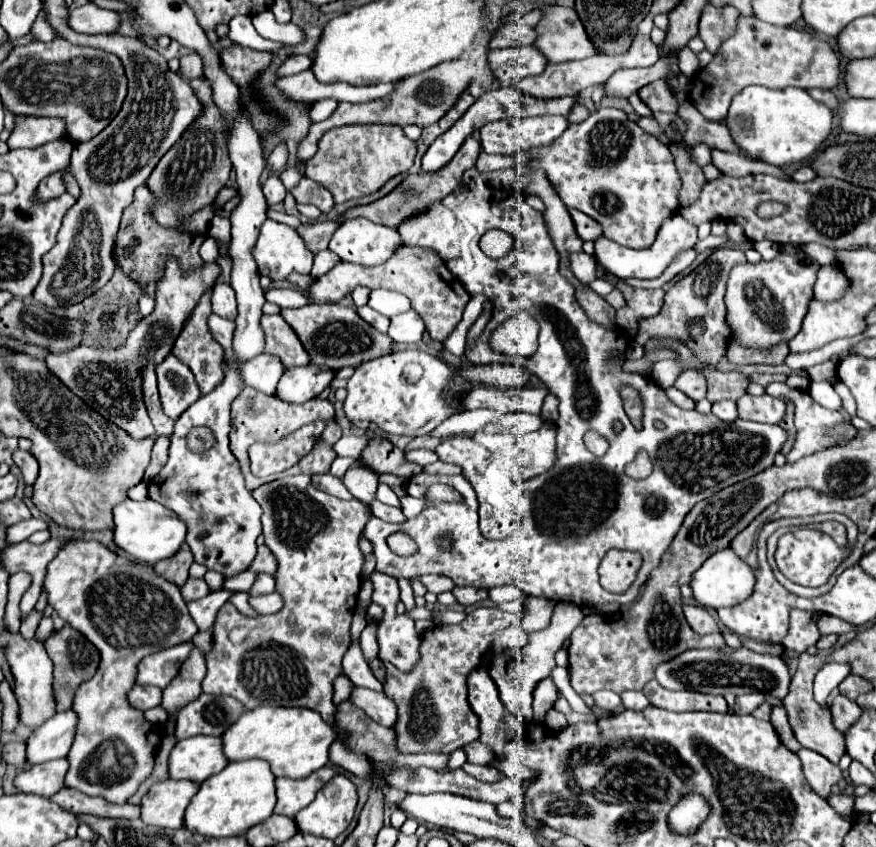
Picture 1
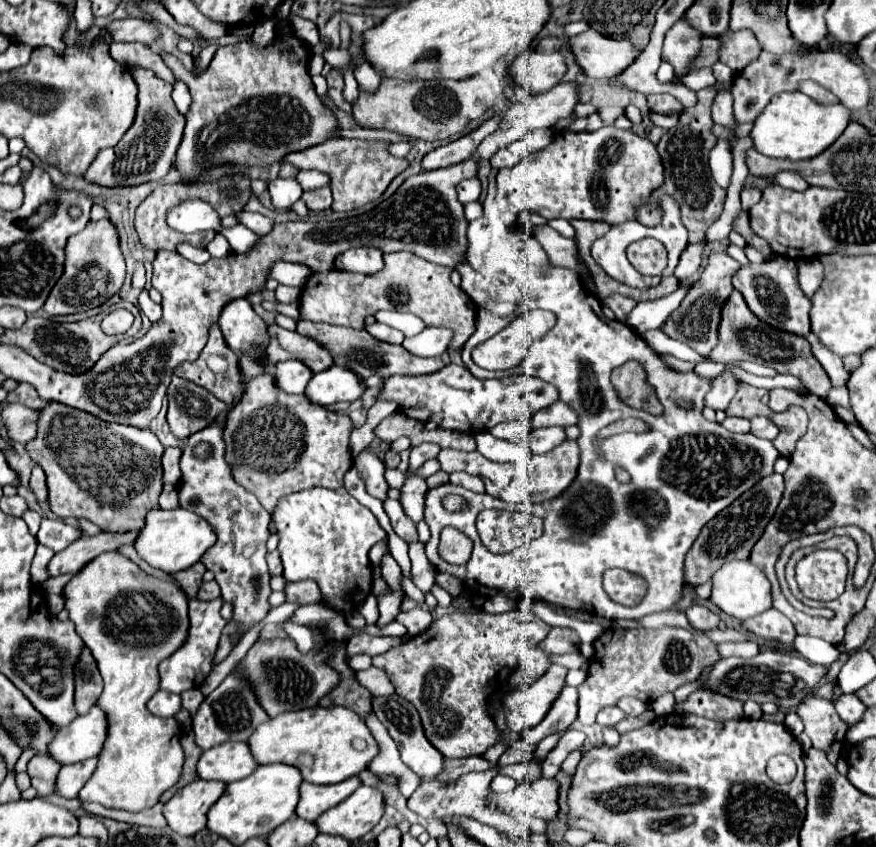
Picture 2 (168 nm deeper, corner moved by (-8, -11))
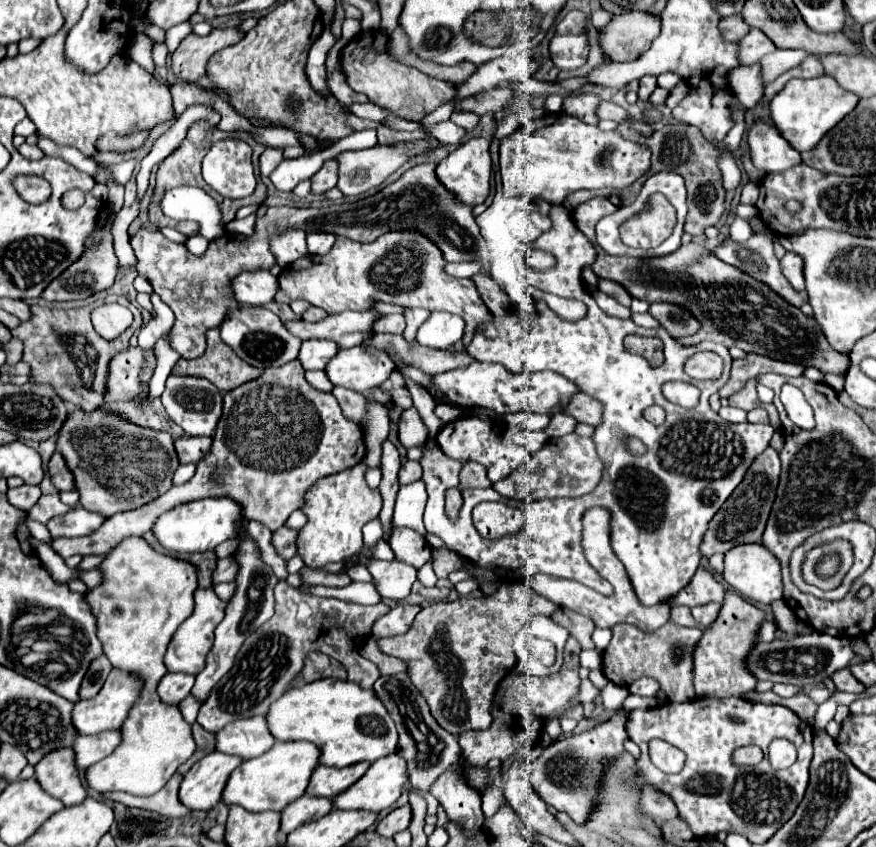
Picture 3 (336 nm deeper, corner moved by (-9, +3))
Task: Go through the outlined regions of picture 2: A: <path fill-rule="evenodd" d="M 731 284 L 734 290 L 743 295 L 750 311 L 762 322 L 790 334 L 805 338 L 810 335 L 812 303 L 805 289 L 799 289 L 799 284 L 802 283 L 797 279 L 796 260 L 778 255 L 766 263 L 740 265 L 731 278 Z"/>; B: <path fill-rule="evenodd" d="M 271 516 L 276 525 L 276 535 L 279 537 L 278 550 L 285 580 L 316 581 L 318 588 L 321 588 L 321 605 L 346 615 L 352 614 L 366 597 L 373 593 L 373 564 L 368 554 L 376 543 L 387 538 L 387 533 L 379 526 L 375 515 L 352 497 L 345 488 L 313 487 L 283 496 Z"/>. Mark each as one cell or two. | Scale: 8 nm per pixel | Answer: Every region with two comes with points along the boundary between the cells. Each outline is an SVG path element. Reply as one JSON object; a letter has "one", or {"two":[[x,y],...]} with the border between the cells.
{"A":"one","B":"one"}

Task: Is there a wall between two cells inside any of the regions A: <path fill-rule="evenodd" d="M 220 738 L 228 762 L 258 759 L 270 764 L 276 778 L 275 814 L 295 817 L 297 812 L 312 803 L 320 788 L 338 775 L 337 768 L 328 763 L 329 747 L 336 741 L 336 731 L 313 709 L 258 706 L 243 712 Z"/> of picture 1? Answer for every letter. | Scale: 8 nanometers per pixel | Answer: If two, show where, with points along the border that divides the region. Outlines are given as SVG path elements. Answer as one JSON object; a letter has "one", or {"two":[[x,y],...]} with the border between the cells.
{"A":{"two":[[328,764],[319,767],[304,777],[276,778]]}}

